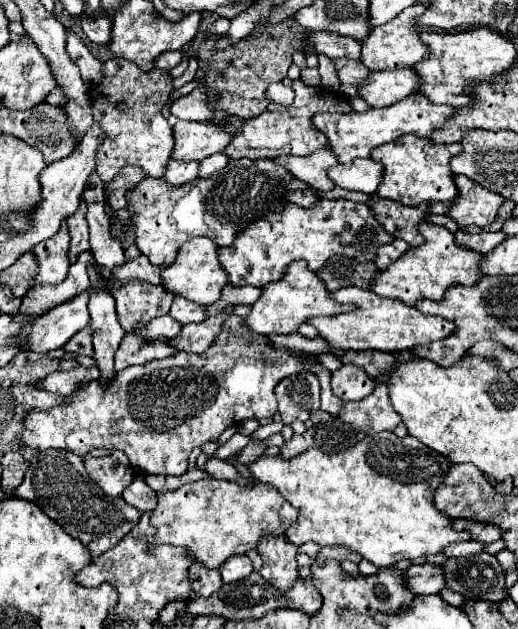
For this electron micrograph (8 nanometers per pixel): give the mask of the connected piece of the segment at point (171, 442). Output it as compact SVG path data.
M229 315L215 343L201 355L173 353L165 359L153 359L145 365L131 365L115 375L115 383L111 383L111 387L99 387L99 381L91 381L79 393L69 397L65 405L53 407L53 411L29 411L25 417L21 445L35 451L67 449L81 457L95 447L119 449L129 457L131 467L139 467L143 473L183 475L189 465L189 453L207 441L217 441L219 435L231 427L231 421L241 423L245 419L263 419L275 415L275 385L285 377L305 371L295 355L297 353L293 351L271 347L267 337L247 331L241 317Z

